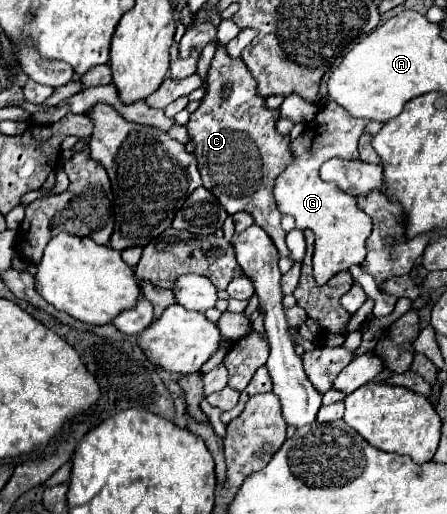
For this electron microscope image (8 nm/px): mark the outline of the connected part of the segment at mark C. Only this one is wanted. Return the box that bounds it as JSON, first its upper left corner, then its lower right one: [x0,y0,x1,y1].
[186,50,294,256]

